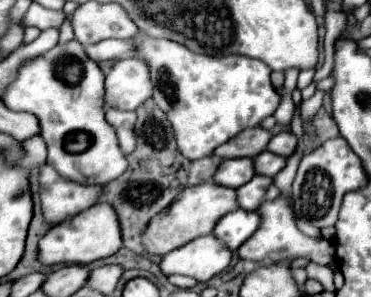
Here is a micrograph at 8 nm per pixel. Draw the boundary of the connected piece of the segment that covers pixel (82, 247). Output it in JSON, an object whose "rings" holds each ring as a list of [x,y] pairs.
{"rings":[[[94,204],[90,206],[90,210],[84,210],[82,214],[76,214],[74,218],[48,228],[48,232],[38,242],[38,260],[46,266],[88,264],[116,254],[120,246],[120,226],[114,208],[110,204]]]}

